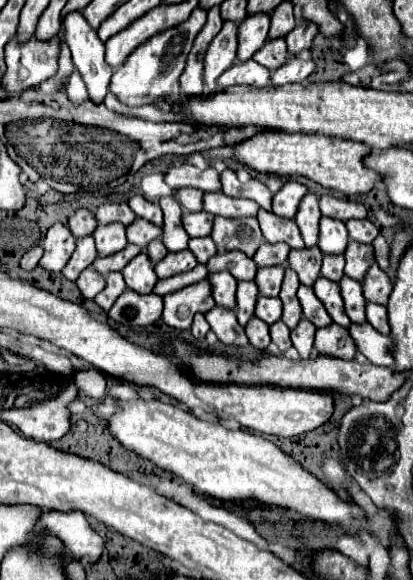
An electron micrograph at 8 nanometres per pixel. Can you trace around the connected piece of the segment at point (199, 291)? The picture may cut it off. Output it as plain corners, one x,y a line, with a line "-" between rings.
204,278
202,282
196,282
184,290
166,294
162,320
172,328
186,330
190,328
196,312
206,314
214,306
216,302
212,298
212,286
208,286
208,278

